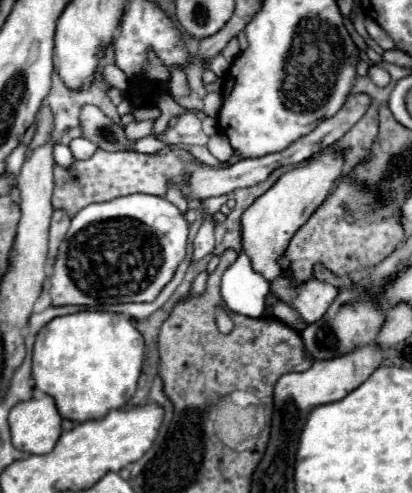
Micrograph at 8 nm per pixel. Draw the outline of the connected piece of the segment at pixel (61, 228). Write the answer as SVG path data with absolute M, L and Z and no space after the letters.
M56 210L52 216L52 224L50 224L50 244L48 244L48 266L54 264L56 254L58 254L58 246L64 240L64 234L68 232L70 226L70 218L62 212Z

